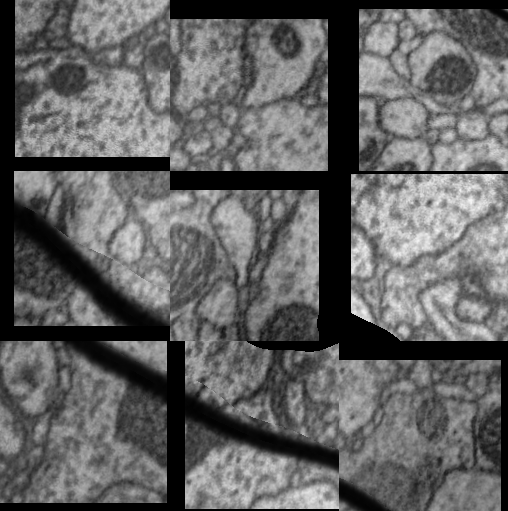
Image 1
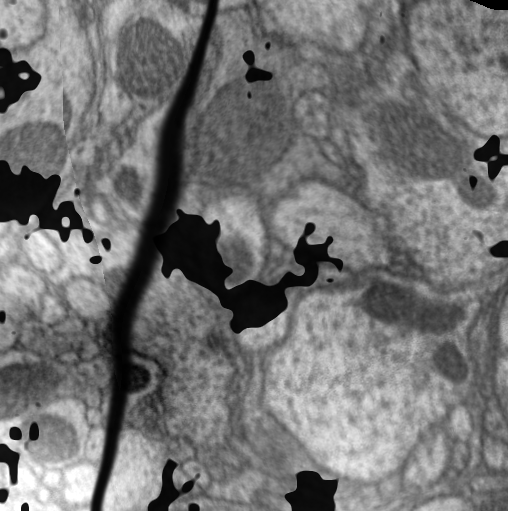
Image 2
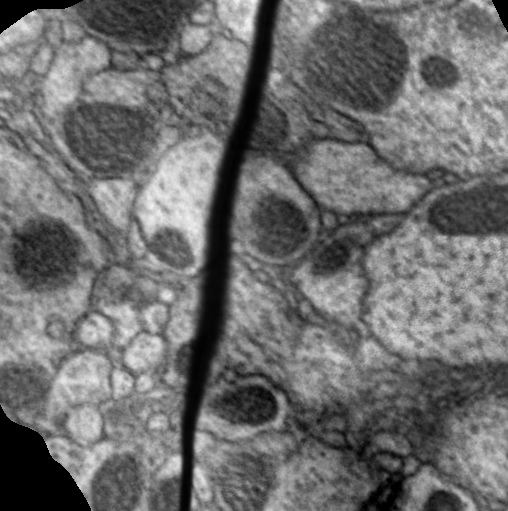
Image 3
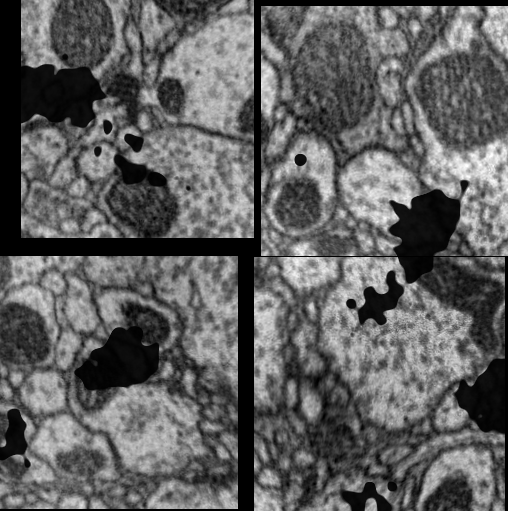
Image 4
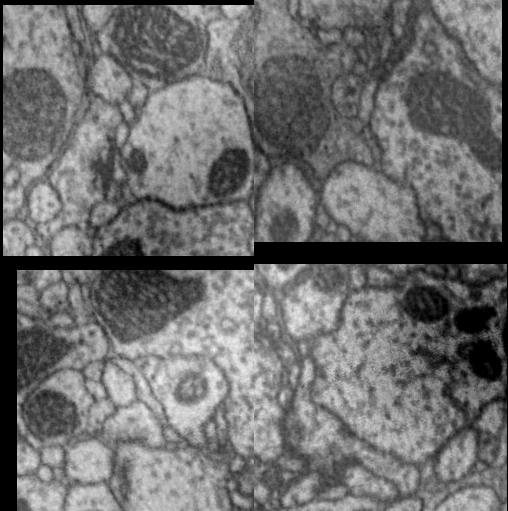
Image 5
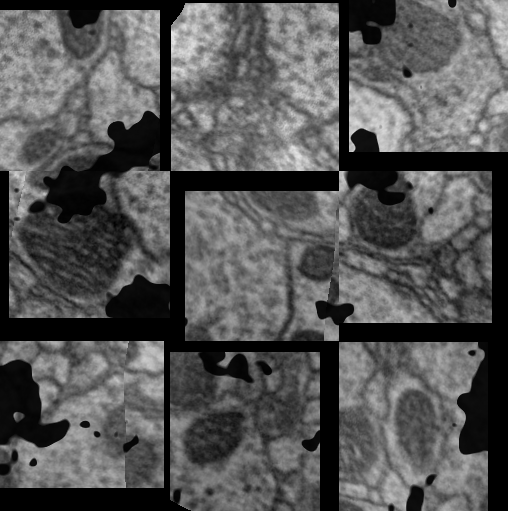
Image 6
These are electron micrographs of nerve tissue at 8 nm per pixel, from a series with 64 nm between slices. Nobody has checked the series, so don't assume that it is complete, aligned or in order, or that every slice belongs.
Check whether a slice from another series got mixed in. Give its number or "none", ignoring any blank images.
none

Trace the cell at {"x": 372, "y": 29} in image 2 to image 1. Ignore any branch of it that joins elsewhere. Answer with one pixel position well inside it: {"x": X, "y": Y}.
{"x": 294, "y": 403}

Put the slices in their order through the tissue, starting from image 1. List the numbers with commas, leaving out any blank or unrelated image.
1, 5, 2, 4, 3, 6

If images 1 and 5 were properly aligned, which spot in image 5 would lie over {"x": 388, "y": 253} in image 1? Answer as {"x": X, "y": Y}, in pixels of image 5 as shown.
{"x": 423, "y": 458}

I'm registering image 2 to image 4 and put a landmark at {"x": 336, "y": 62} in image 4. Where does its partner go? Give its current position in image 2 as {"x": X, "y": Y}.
{"x": 247, "y": 111}

